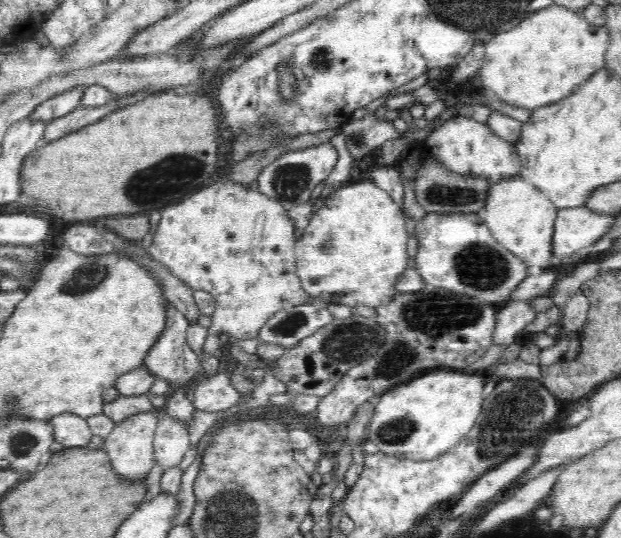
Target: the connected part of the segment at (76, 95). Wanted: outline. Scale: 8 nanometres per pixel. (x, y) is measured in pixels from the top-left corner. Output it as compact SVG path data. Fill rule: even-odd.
M76 86L47 99L42 105L38 105L38 107L32 111L32 115L28 118L36 118L49 122L54 118L59 118L68 115L68 113L72 113L74 109L81 106L84 89L84 86Z

